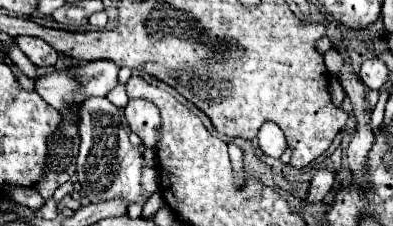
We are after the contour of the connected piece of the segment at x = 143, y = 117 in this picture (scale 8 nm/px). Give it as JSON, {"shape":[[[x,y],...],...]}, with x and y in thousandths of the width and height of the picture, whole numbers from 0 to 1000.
{"shape":[[[328,438],[318,473],[318,527],[344,597],[364,624],[364,642],[384,668],[399,668],[405,642],[405,571],[410,571],[410,518],[399,500],[399,473],[379,447],[359,438]]]}

